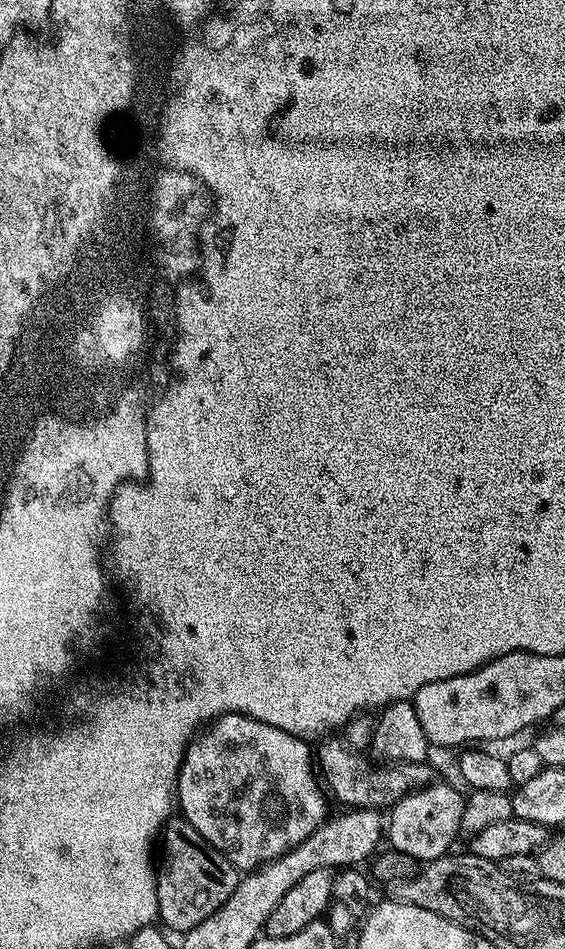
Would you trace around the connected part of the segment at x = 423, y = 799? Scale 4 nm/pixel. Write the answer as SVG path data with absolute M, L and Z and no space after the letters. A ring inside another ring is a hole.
M431 782L407 792L391 805L392 817L386 820L386 840L397 852L410 854L417 862L436 860L445 855L448 848L461 835L460 822L466 796L452 784Z

